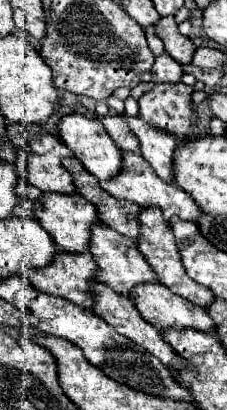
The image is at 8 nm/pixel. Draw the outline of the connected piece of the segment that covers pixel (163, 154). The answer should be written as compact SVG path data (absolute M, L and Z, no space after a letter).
M125 116L129 122L133 134L141 142L141 156L151 164L151 168L167 182L175 184L175 172L173 172L173 152L177 148L177 142L171 134L163 134L161 130L149 126L143 118Z

